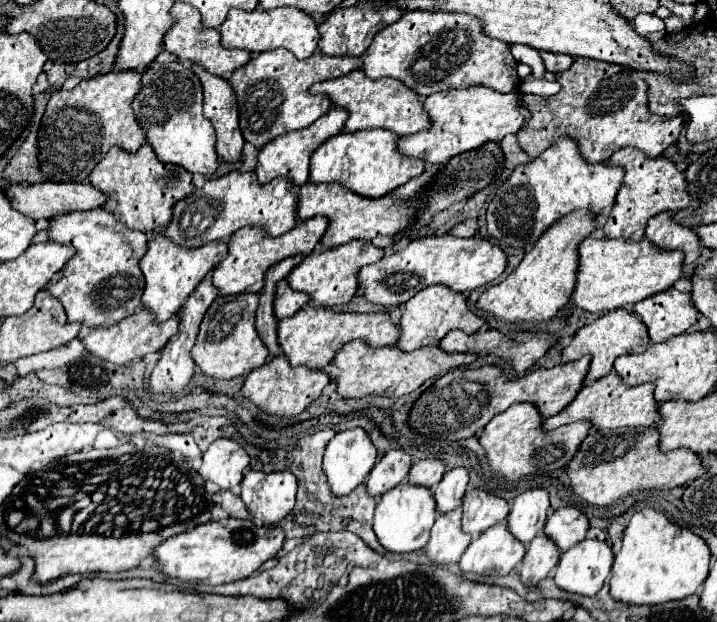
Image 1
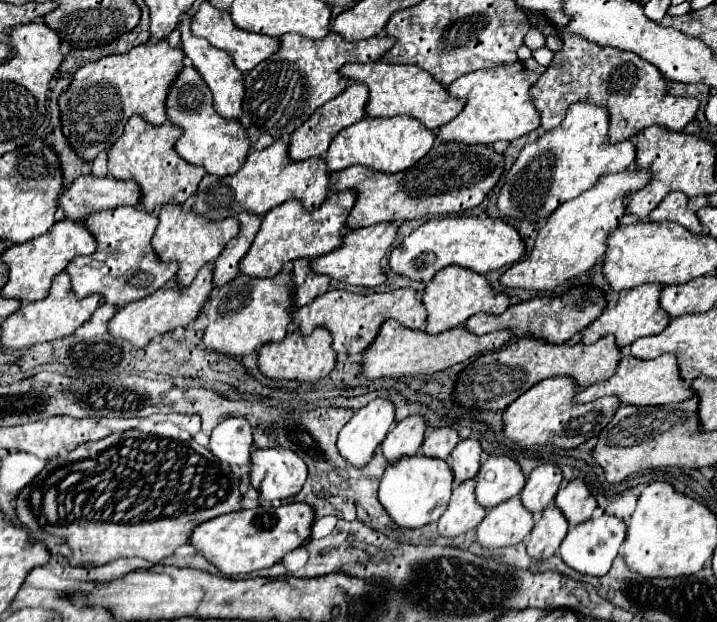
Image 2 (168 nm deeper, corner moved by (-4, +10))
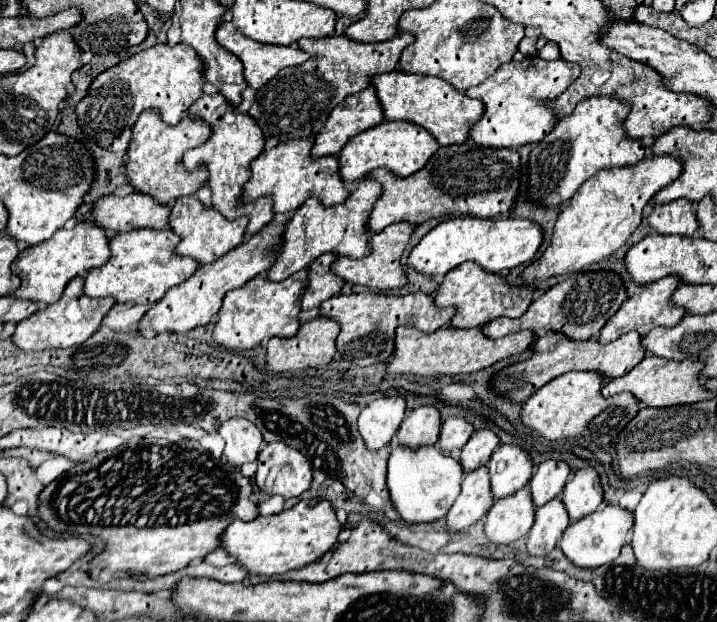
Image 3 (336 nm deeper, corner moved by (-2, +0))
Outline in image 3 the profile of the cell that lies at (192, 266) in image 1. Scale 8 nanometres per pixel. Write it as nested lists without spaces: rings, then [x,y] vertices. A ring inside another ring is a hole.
[[[182,196],[182,198],[178,198],[174,202],[174,206],[170,210],[170,218],[168,218],[168,226],[174,230],[174,234],[178,234],[182,238],[178,242],[178,246],[176,246],[176,254],[194,258],[198,262],[198,266],[216,262],[220,256],[224,256],[226,252],[230,252],[232,248],[242,244],[244,242],[246,224],[248,224],[248,218],[238,218],[234,222],[226,220],[214,208],[202,206],[196,196],[186,196],[186,198]]]

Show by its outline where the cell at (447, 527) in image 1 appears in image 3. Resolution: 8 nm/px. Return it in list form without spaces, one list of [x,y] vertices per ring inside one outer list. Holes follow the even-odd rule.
[[[486,466],[468,472],[462,480],[462,492],[446,514],[446,528],[450,532],[470,528],[484,518],[492,504],[494,500],[490,500],[490,478],[486,476]]]

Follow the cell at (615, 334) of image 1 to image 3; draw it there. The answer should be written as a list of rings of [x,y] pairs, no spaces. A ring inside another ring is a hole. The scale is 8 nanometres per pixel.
[[[668,276],[668,278],[662,278],[654,284],[648,284],[640,294],[628,298],[620,310],[606,322],[606,326],[600,330],[598,334],[598,342],[600,344],[610,344],[614,342],[616,338],[620,338],[622,334],[628,334],[628,332],[638,332],[640,336],[646,336],[650,330],[658,328],[658,326],[664,326],[664,328],[672,328],[676,326],[682,316],[684,316],[684,310],[682,308],[676,308],[670,304],[670,296],[672,292],[678,288],[678,276]]]

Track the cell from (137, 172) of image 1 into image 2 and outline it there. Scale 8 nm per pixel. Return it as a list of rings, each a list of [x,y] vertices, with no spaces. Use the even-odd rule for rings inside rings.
[[[132,116],[122,132],[122,136],[114,142],[108,156],[108,174],[118,180],[136,180],[142,188],[142,206],[152,212],[156,206],[164,206],[168,202],[186,202],[198,188],[206,170],[202,166],[192,166],[174,150],[176,140],[184,134],[176,124],[164,122],[160,126],[148,126],[144,118]]]

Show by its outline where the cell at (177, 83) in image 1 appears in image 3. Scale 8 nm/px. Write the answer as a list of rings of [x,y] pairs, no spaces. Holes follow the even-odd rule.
[[[202,92],[202,96],[188,108],[186,112],[190,118],[194,120],[204,120],[210,124],[210,138],[198,146],[192,148],[184,154],[184,166],[188,170],[196,170],[198,166],[206,166],[208,174],[210,174],[210,188],[212,188],[212,204],[214,208],[218,208],[218,212],[222,216],[226,216],[228,220],[236,220],[240,216],[248,216],[248,228],[244,234],[244,240],[250,240],[258,230],[262,230],[272,218],[272,204],[270,198],[262,198],[256,200],[254,204],[240,204],[240,192],[242,192],[242,184],[250,178],[250,162],[262,152],[264,148],[264,138],[262,132],[258,132],[258,124],[254,124],[254,120],[250,120],[250,116],[240,114],[234,106],[230,106],[222,94],[206,94]]]

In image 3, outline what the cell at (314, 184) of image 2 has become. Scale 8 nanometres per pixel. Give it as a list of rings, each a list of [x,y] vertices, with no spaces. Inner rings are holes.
[[[312,138],[310,140],[294,140],[286,144],[278,144],[276,148],[262,152],[252,162],[252,178],[242,188],[242,202],[254,202],[260,196],[272,198],[274,214],[294,212],[308,198],[318,198],[326,208],[336,206],[348,198],[348,188],[340,180],[338,160],[334,156],[322,156],[318,160],[310,158]]]

